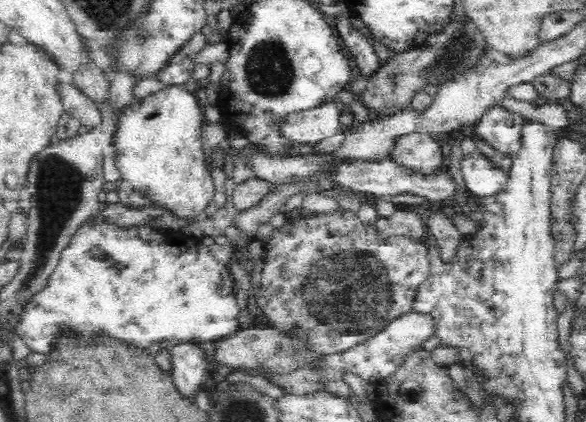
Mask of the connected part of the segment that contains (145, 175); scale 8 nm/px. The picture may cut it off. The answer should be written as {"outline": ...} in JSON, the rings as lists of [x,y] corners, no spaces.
{"outline":[[[168,85],[141,100],[134,100],[120,119],[120,129],[115,145],[120,150],[120,161],[117,166],[121,170],[122,179],[131,187],[134,194],[144,194],[158,204],[171,209],[179,217],[197,216],[206,208],[215,195],[214,179],[208,171],[204,151],[202,150],[201,131],[205,121],[202,107],[196,95],[188,91],[184,85]]]}

